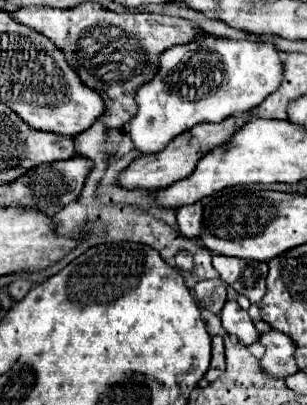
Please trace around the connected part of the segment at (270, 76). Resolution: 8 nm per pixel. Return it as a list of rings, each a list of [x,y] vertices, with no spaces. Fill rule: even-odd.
[[[204,36],[200,42],[188,42],[166,50],[160,56],[160,68],[148,84],[140,86],[136,94],[138,114],[128,124],[130,138],[138,150],[144,154],[160,152],[166,148],[170,140],[178,134],[186,132],[188,128],[202,124],[202,122],[222,122],[224,118],[236,112],[250,112],[258,106],[258,102],[272,94],[276,86],[284,80],[284,66],[280,60],[280,50],[268,42],[250,42],[250,40],[226,40],[216,36]]]

